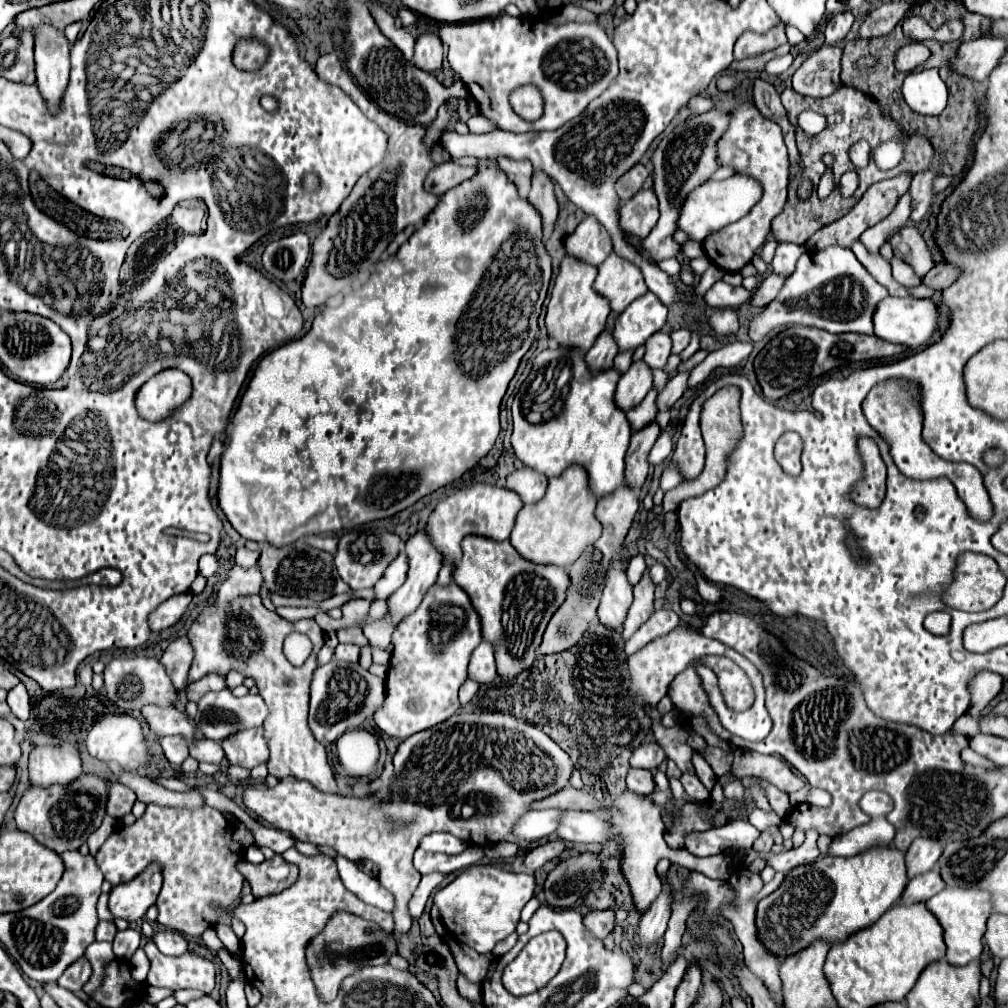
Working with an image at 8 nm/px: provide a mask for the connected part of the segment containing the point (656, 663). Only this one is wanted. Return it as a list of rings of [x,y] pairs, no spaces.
[[[676,627],[674,631],[670,631],[664,637],[654,639],[652,643],[648,643],[644,649],[640,649],[638,653],[634,653],[628,659],[628,667],[630,667],[630,691],[636,695],[636,701],[640,705],[656,705],[666,693],[668,687],[672,683],[672,679],[684,671],[688,665],[692,665],[694,661],[706,657],[706,655],[724,655],[728,657],[728,647],[724,645],[712,645],[712,639],[690,631],[686,627]]]

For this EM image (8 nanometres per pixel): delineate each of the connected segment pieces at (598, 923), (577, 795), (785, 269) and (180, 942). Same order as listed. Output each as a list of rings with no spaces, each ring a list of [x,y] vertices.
[[[610,909],[608,911],[590,911],[584,917],[584,925],[596,939],[602,941],[614,927],[614,911],[610,911]]]
[[[564,787],[560,793],[552,797],[544,797],[544,801],[532,801],[530,809],[580,809],[580,811],[602,811],[602,805],[586,791],[578,791],[574,787]]]
[[[778,243],[774,261],[772,261],[772,269],[774,273],[782,273],[782,275],[792,275],[798,257],[804,253],[806,249],[802,245],[796,243]]]
[[[160,931],[154,935],[154,943],[160,951],[164,951],[164,955],[174,955],[180,957],[184,953],[188,953],[188,941],[184,935],[176,933],[176,931]]]

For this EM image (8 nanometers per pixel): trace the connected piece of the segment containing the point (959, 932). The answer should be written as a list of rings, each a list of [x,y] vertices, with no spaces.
[[[942,889],[936,897],[926,901],[926,907],[938,917],[940,925],[944,927],[944,941],[946,941],[946,961],[952,965],[966,965],[972,959],[978,959],[984,945],[982,935],[986,931],[988,915],[992,913],[992,899],[990,893],[984,889]]]

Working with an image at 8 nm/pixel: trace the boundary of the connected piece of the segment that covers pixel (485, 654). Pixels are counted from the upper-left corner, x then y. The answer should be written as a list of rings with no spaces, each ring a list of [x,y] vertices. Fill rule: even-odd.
[[[482,641],[470,659],[468,665],[468,677],[478,681],[478,683],[490,683],[496,677],[496,659],[492,653],[492,645],[488,645],[488,641]]]

